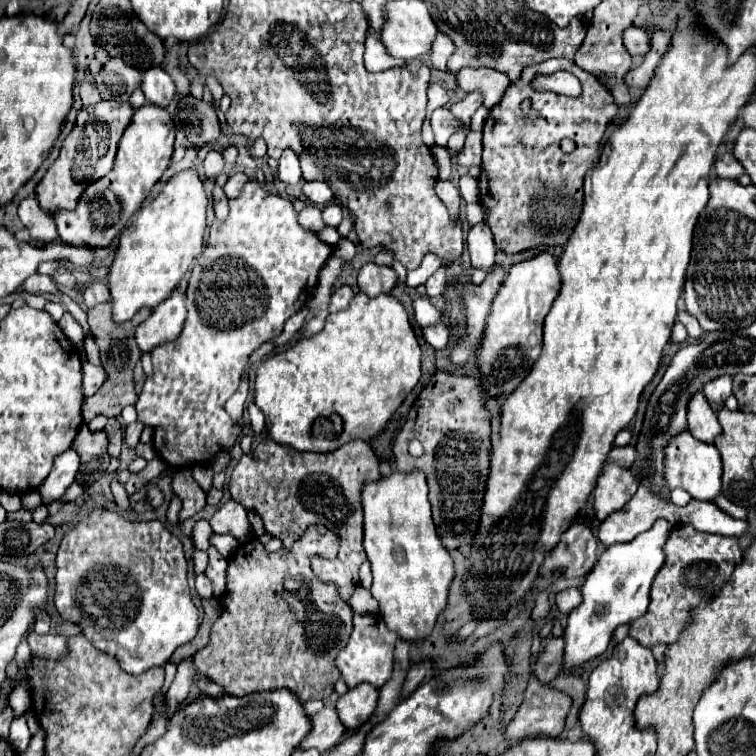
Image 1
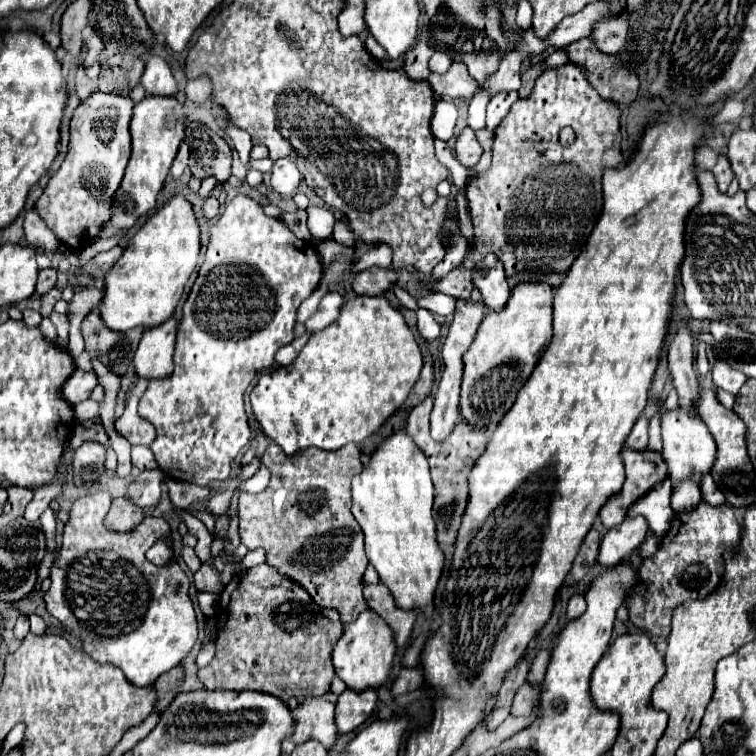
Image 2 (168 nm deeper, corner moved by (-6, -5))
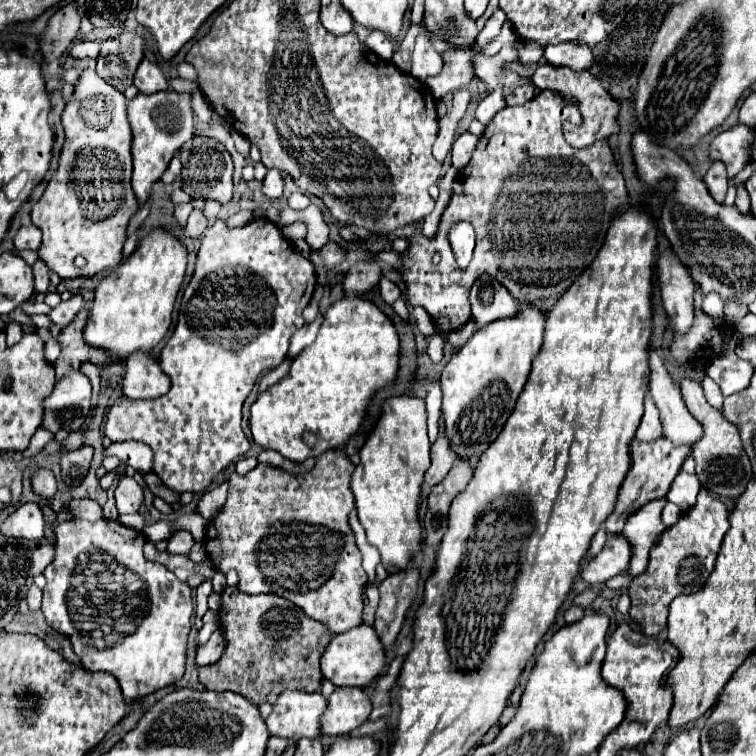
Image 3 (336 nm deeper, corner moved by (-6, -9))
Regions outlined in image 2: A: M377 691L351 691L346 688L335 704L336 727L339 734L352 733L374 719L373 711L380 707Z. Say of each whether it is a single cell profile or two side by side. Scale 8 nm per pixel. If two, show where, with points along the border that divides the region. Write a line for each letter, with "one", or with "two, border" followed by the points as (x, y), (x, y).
A: one

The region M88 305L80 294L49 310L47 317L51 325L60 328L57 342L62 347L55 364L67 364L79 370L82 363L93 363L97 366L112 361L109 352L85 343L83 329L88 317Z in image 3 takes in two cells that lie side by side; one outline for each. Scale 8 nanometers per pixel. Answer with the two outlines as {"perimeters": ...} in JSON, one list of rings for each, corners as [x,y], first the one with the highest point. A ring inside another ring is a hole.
{"perimeters":[[[[76,294],[71,299],[61,301],[60,305],[49,310],[47,317],[49,317],[51,325],[64,328],[74,320],[79,311],[88,308],[88,305],[89,303],[85,302],[80,294]]],[[[83,308],[71,323],[60,328],[57,342],[62,347],[55,364],[67,364],[79,370],[82,363],[93,363],[97,366],[106,365],[112,361],[109,352],[85,343],[83,329],[86,326],[88,308]]]]}

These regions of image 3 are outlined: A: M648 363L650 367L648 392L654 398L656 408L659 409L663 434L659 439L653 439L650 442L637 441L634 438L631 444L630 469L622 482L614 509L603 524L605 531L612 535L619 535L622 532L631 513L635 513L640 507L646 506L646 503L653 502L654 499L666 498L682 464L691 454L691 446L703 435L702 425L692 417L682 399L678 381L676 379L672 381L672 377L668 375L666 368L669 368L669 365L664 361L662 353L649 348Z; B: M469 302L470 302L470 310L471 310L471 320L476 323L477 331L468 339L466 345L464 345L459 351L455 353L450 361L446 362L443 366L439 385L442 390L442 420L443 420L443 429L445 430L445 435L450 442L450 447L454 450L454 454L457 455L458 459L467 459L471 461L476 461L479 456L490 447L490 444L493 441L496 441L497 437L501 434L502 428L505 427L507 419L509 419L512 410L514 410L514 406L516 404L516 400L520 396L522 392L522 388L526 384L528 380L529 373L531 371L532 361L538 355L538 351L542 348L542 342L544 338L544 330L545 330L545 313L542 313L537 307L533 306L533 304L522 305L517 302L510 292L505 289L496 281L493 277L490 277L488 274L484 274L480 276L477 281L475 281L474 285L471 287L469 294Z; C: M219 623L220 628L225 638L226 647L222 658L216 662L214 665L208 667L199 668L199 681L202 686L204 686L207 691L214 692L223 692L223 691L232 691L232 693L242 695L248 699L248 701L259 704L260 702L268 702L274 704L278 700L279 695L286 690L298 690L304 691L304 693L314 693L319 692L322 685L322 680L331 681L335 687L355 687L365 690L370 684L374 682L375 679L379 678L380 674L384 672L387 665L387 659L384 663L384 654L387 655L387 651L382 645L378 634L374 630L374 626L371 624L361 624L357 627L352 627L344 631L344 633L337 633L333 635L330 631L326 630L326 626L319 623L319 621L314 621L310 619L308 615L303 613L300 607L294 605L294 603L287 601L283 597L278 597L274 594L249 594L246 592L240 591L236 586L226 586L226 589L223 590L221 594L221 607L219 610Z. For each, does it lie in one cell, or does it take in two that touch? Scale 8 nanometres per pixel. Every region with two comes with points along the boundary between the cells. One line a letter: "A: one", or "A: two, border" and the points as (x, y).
A: two, border (662, 434), (676, 445), (686, 443), (690, 446)
B: two, border (520, 306), (516, 315), (498, 318), (477, 329)
C: two, border (333, 635), (319, 656), (319, 668), (323, 679)

